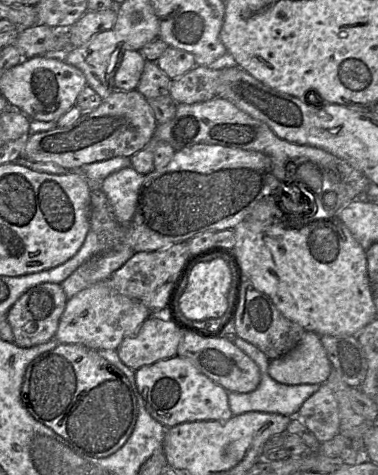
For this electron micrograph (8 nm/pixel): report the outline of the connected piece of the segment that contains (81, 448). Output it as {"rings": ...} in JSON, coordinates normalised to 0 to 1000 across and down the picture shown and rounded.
{"rings":[[[159,722],[138,737],[93,754],[71,773],[56,817],[56,840],[63,857],[93,884],[135,901],[151,916],[164,920],[201,954],[246,964],[283,962],[323,941],[349,914],[365,880],[365,844],[331,787],[304,768],[272,754],[259,737],[225,731],[222,726]]]}

